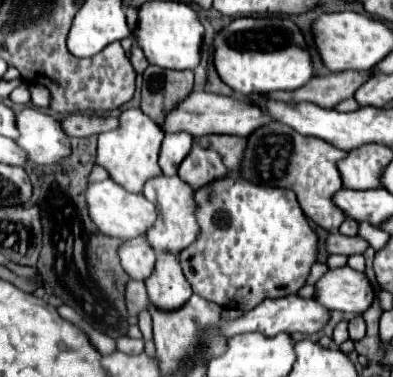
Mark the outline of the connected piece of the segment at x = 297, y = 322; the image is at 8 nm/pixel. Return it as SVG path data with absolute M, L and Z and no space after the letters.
M286 295L280 299L266 299L262 301L258 307L254 307L250 313L244 313L240 319L230 321L230 323L222 323L222 333L226 337L234 337L236 333L248 333L248 331L258 331L264 333L266 337L274 337L280 331L284 333L318 333L320 329L324 329L324 325L330 321L330 311L326 307L322 307L314 297L304 299L300 295Z

